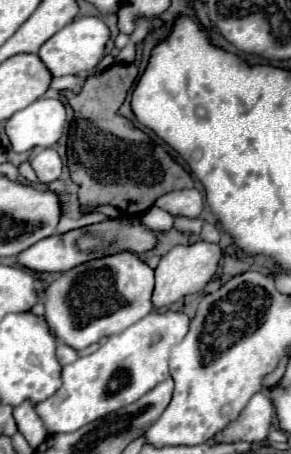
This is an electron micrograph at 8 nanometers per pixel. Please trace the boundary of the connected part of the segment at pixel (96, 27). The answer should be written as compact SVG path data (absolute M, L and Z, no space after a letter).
M82 16L64 26L54 38L50 38L38 52L42 62L54 76L68 76L68 74L88 74L96 68L96 64L104 58L106 42L110 40L108 26L96 16Z

